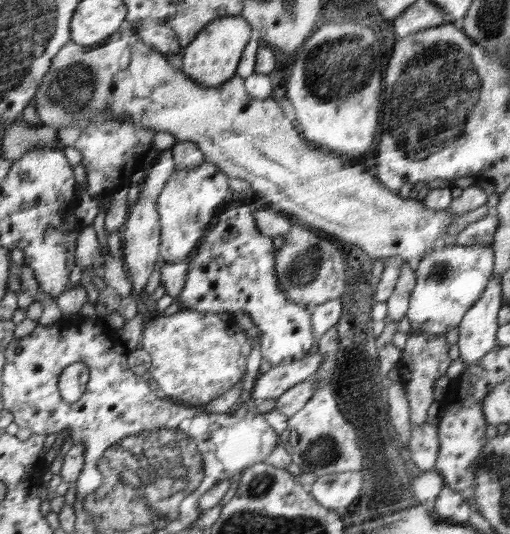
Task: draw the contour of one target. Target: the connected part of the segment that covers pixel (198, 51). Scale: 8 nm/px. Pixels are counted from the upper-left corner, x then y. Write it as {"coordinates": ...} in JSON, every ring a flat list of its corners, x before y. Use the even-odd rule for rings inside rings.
{"coordinates":[[228,16,211,22,197,38,183,49,182,67,189,79,202,87,215,88,226,85,236,77,241,55,250,39,251,27,241,16]]}

